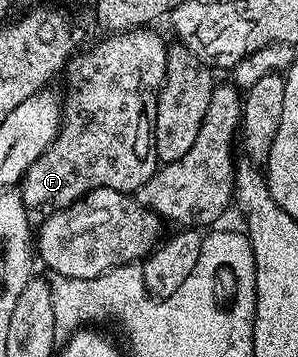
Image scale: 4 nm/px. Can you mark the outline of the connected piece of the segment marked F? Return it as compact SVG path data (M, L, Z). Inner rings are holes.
M152 27L133 28L129 32L115 32L106 35L105 40L93 44L89 49L78 51L67 64L69 80L73 89L63 96L63 115L61 129L57 136L31 162L22 178L19 191L23 206L30 217L44 218L52 212L71 206L76 200L81 200L91 190L110 188L120 192L136 193L159 167L157 151L153 145L155 130L155 114L157 99L167 74L167 58L169 48L165 40Z

